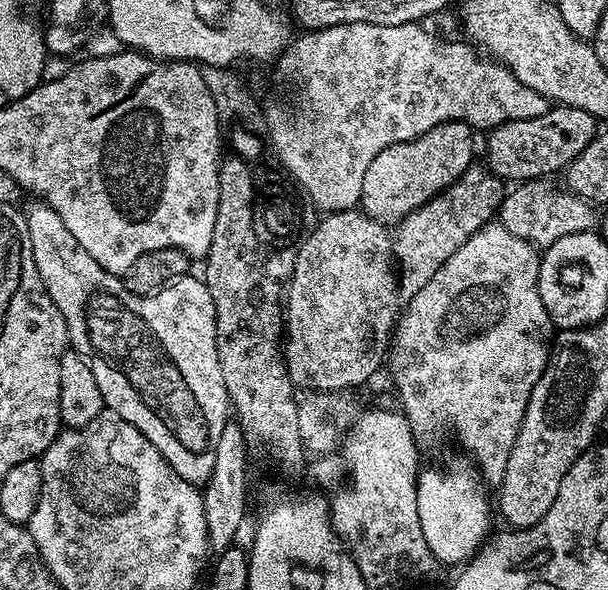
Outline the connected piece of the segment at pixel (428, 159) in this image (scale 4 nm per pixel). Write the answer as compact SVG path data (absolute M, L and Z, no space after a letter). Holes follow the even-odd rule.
M453 120L430 128L426 142L424 138L415 138L409 142L399 142L390 148L382 148L382 152L378 152L374 160L370 160L370 168L366 168L366 176L362 180L359 205L363 213L369 218L376 219L377 222L395 224L417 210L419 206L425 206L431 198L443 194L448 186L453 186L459 180L468 166L473 165L472 134L474 135L473 127L467 122ZM427 142L429 150L424 150L424 144Z

